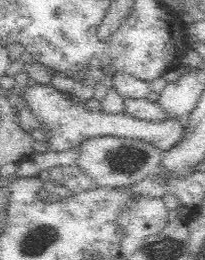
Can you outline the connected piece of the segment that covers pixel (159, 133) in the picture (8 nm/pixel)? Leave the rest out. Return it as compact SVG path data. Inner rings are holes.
M36 85L26 88L20 98L20 105L30 106L30 111L46 125L50 131L48 150L62 152L68 149L78 148L87 139L116 136L118 138L132 138L142 142L148 142L164 152L176 146L186 132L185 122L173 118L167 122L145 122L125 114L106 114L98 109L95 113L90 106L78 106L73 100L63 95L60 90L49 85Z

